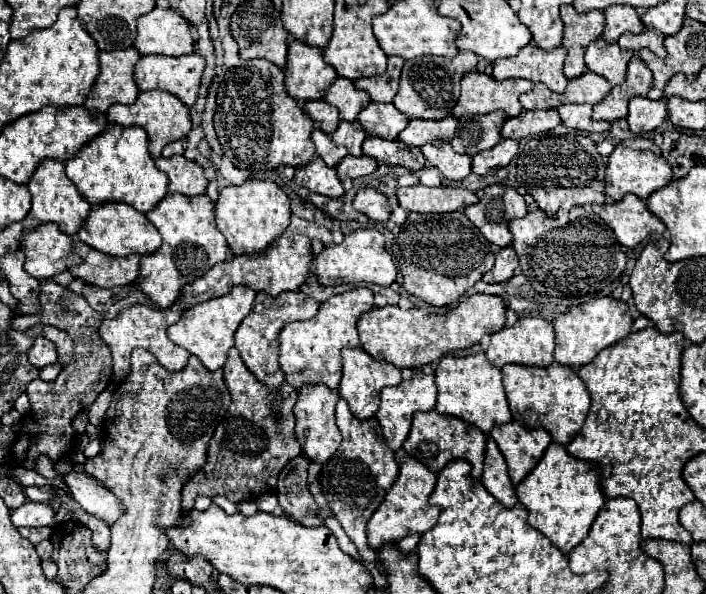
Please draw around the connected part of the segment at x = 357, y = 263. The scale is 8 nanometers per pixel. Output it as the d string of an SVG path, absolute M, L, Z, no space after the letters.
M368 228L368 230L354 230L352 234L344 236L342 244L326 246L322 254L316 258L314 274L322 286L336 286L336 282L340 284L372 282L378 286L390 286L396 280L398 270L384 248L384 236L376 228Z

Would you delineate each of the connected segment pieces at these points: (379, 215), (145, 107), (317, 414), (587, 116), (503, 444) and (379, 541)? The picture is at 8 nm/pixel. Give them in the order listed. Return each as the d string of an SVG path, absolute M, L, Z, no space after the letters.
M364 188L356 194L354 208L358 212L366 214L374 222L388 222L390 212L392 212L392 208L388 204L388 198L382 192L372 190L372 188Z
M152 90L152 92L140 92L136 102L132 106L124 106L124 104L112 104L108 110L106 110L106 120L110 124L120 124L120 126L140 126L146 130L148 134L148 150L150 150L150 156L152 158L158 158L162 148L170 142L176 142L176 140L182 140L186 138L186 134L190 132L192 128L192 122L190 122L190 110L176 98L172 96L170 92L162 92L162 90Z
M306 386L298 392L298 402L294 406L294 414L296 414L296 440L300 442L304 454L318 464L324 464L330 456L334 456L334 452L338 450L338 444L342 440L336 420L334 420L334 408L338 402L338 392L330 390L328 386Z
M564 104L558 108L562 124L568 128L576 128L582 132L604 132L610 128L608 122L594 122L592 120L592 106L590 104Z
M520 422L494 426L490 438L498 444L514 486L532 472L552 442L552 436L544 428L526 428Z
M402 456L399 467L398 480L392 484L382 506L374 512L372 520L368 520L368 526L366 526L368 546L374 550L384 548L386 544L398 544L402 538L408 536L408 532L424 534L436 524L440 514L436 506L428 504L428 498L436 486L436 474L430 472L424 464L418 464L418 460L410 456Z

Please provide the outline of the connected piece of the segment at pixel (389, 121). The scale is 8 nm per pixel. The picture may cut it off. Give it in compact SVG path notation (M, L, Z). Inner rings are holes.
M370 102L366 110L358 114L358 122L368 136L378 136L384 140L396 140L398 134L406 128L408 118L394 108L394 104Z

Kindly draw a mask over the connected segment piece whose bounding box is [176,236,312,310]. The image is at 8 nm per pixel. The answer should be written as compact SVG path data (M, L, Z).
M280 236L262 252L234 256L228 262L224 260L222 264L216 264L202 278L194 280L192 284L186 284L186 288L182 288L176 304L182 310L186 310L186 308L192 308L192 306L206 302L210 298L224 296L234 286L246 286L246 288L252 288L254 292L266 292L270 296L278 296L280 292L286 292L286 290L298 290L306 282L306 276L310 272L310 260L312 260L310 238L306 238L306 236L290 236L290 238Z

